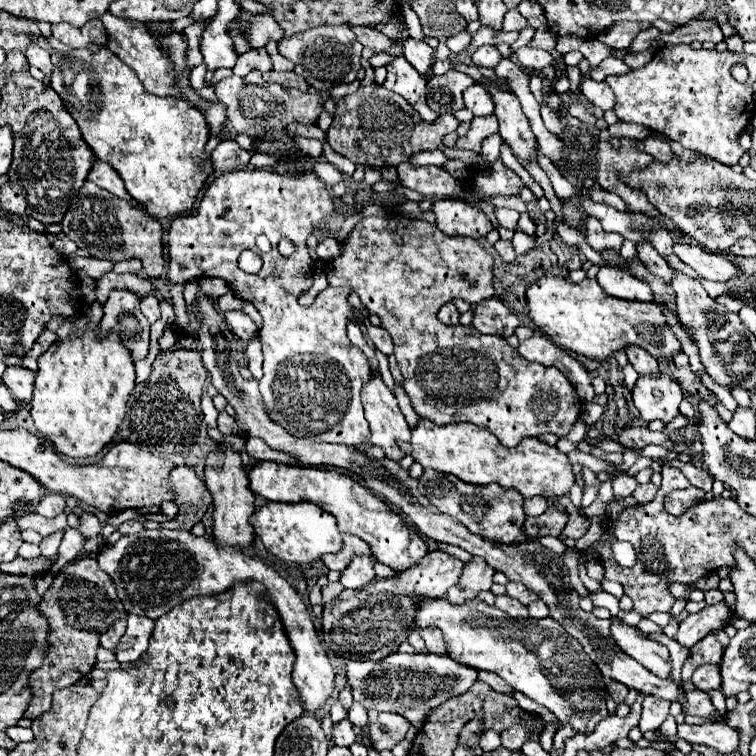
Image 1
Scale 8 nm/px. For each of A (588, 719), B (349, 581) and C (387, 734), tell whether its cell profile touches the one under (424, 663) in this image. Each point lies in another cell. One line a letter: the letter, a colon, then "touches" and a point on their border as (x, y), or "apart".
A: touches (462, 663)
B: apart
C: touches (394, 712)

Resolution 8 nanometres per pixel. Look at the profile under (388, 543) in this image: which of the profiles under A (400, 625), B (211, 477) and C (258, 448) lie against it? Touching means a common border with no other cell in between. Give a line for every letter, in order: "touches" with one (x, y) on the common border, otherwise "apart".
A: touches (412, 565)
B: touches (247, 483)
C: touches (278, 463)

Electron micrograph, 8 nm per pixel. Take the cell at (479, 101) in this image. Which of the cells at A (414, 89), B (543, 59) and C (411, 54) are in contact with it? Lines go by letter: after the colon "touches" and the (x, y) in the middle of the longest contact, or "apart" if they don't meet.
A: apart
B: apart
C: apart

